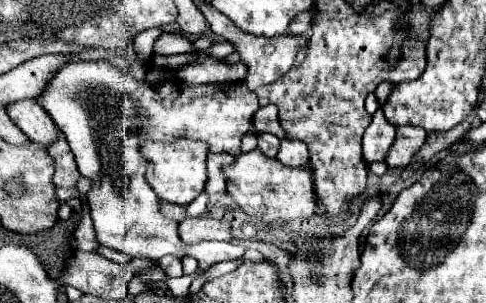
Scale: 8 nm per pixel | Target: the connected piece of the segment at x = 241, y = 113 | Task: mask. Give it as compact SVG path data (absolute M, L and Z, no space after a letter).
M98 60L98 62L70 62L70 64L64 64L58 74L50 80L50 84L46 86L46 90L38 96L38 104L50 114L50 118L54 120L54 124L64 132L68 144L70 144L70 150L76 158L76 164L78 164L78 170L82 176L86 178L92 178L94 184L92 188L88 190L88 204L90 204L90 216L92 216L92 222L94 222L94 232L96 232L96 242L98 246L106 246L106 248L112 248L112 250L118 250L118 252L124 252L128 254L130 258L136 258L136 256L146 256L146 258L162 258L166 254L170 256L176 256L176 258L184 258L184 256L192 256L200 262L200 270L206 270L210 264L214 262L222 262L222 260L240 260L246 252L246 248L242 244L230 244L230 242L202 242L202 244L184 244L178 236L178 222L170 222L168 218L162 218L160 210L158 210L158 202L160 198L154 194L154 190L148 186L148 182L144 180L144 172L146 172L146 160L138 154L138 140L140 138L150 138L150 140L174 140L174 138L180 138L180 136L188 136L188 138L194 138L194 140L202 140L208 144L210 152L228 152L228 154L238 154L240 152L240 140L246 132L254 132L250 130L250 118L254 114L254 110L258 110L258 98L254 92L246 90L246 86L242 86L242 82L236 82L236 84L202 84L202 86L188 86L184 82L172 82L172 84L158 84L156 88L150 86L146 80L136 80L134 76L114 68L112 64L104 62L104 60Z

